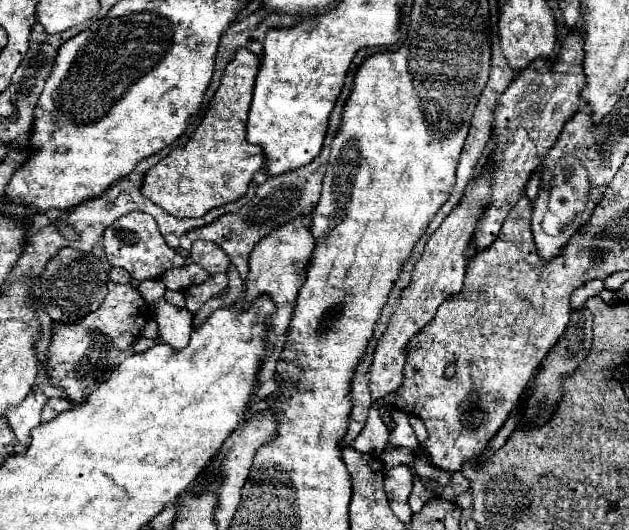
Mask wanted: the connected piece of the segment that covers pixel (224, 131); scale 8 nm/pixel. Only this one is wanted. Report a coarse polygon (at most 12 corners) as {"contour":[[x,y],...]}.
{"contour":[[237,50],[205,118],[145,174],[177,218],[235,202],[265,164],[245,142],[259,58]]}

